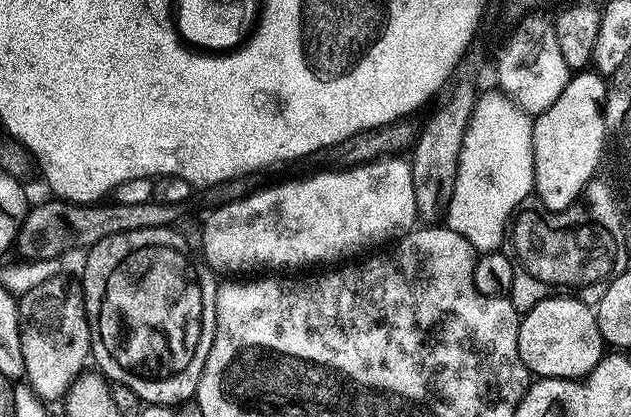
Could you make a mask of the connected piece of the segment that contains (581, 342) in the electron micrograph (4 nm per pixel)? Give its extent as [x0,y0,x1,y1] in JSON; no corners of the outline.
[518,295,604,381]

